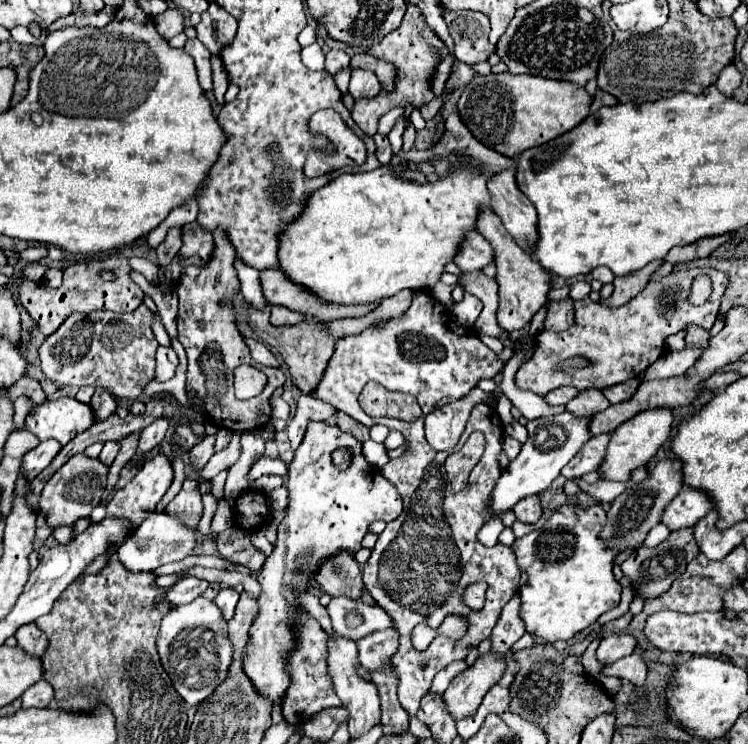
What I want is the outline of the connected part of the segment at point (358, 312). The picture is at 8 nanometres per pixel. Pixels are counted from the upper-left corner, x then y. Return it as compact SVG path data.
M261 270L259 272L259 282L263 296L269 304L285 306L291 310L297 310L305 314L307 318L315 320L333 320L333 318L359 318L369 312L373 312L379 304L367 304L367 306L339 306L339 304L329 304L313 296L311 292L303 290L301 286L293 284L291 280L285 278L283 272L277 270Z

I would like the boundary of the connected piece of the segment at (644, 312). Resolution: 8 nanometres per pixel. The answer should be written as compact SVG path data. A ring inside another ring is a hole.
M695 268L695 270L679 270L671 272L659 280L649 280L643 292L639 292L631 302L619 308L609 308L591 298L575 300L575 324L563 332L543 330L535 336L535 352L527 364L521 364L517 370L517 386L521 390L535 392L539 396L549 394L561 386L575 386L577 390L597 388L605 390L615 384L627 382L631 378L641 376L663 352L665 340L669 334L683 330L689 324L701 326L709 330L719 314L719 302L729 284L729 276L725 272L713 268ZM707 274L713 284L713 292L703 306L689 304L689 290L697 276ZM585 356L591 360L587 368L571 368L571 370L555 370L555 366L567 358Z

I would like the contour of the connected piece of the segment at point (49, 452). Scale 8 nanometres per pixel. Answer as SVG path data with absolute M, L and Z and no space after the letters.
M55 440L41 442L37 448L33 448L31 452L27 452L23 456L19 472L27 472L27 480L33 480L41 470L45 470L49 466L49 462L55 458L55 454L59 450L61 450L61 446L55 444Z

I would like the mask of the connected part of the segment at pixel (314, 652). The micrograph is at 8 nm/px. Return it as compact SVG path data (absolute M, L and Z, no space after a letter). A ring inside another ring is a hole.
M301 612L295 616L293 628L299 636L299 642L289 660L291 684L283 698L283 716L289 724L301 726L315 712L325 710L325 708L339 708L341 704L339 704L339 696L335 696L335 690L331 688L331 676L327 676L327 640L329 640L329 636L319 626L319 622L313 616L309 616L307 612Z

